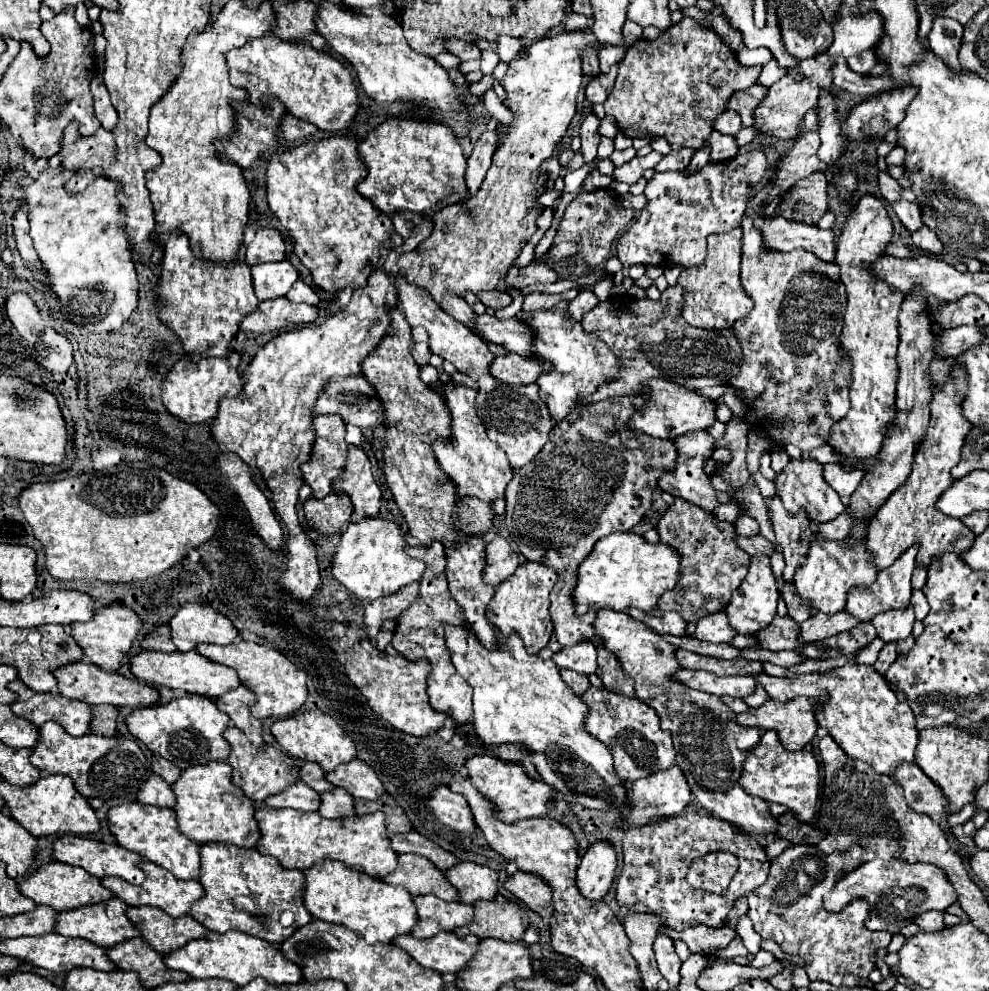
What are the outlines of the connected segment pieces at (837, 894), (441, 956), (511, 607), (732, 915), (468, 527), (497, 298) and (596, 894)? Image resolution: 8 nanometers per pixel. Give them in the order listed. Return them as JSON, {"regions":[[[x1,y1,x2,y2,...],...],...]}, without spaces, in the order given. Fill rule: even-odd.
{"regions":[[[875,858,841,878,833,886,833,890,825,894,823,906,831,912,839,912,855,898,865,898,871,906,871,918,865,922,869,930,887,930,891,934,897,934,905,926,905,922,911,922,917,914,923,914,927,910,947,910,957,902,957,892,953,890,949,878,945,878,945,872,937,870,937,866,923,862,905,862,901,858,889,862]],[[439,932,429,940,417,940,413,936,395,938,395,946,409,952,421,966,435,972,459,974,479,950,477,936,457,938,451,932]],[[523,562,513,576,503,580,489,602,489,622,497,626,505,636,517,634,529,654,537,654,553,634,553,622,549,616,549,592,557,582,557,570,549,570,539,562]],[[743,896,735,902,733,907,729,911,726,924,729,927,735,929,740,917,747,914,747,912,748,912,748,902,747,898]],[[461,496,459,498,459,510,453,522,459,522,459,528,465,534,485,534,491,530,491,504,481,502,477,498]],[[491,290,491,292,481,292,481,294,479,294,479,300,481,300,485,306,497,310,497,308,509,306,513,298,511,298,507,292,503,292,503,290]],[[599,840,589,846,577,868,577,886,589,900,599,900,607,894,615,880,617,854,611,842]]]}

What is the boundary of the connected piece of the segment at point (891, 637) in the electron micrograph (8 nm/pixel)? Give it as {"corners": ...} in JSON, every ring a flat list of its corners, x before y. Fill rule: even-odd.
{"corners":[[909,604,905,610,889,610,885,614,877,614,877,618,873,618,871,624,875,626,879,638,883,638,885,642,895,642,911,634,913,622,915,622,915,612,913,606]]}

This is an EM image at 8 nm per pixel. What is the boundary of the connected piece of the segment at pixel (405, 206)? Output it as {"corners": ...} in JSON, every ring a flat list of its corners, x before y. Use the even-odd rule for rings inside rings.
{"corners":[[411,118,387,120,359,144,359,156,369,170,367,178,357,186,359,194,369,198,379,210,383,210,389,216,393,216,397,210,409,210,409,212,423,214,439,206,451,192,457,192,461,196,469,194,465,186,467,162,465,162,463,150,455,134,451,132,451,128,441,120,425,120,425,122,417,122]]}

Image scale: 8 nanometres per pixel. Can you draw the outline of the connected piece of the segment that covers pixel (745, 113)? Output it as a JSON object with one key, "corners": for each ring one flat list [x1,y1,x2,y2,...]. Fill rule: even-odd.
{"corners":[[755,84,749,90,739,90,737,94,733,94,731,100,727,102,727,108,735,110,741,116,743,126,751,126,753,124,753,110,757,110,757,106,761,104,761,98,765,98,765,94,767,94,767,88]]}

